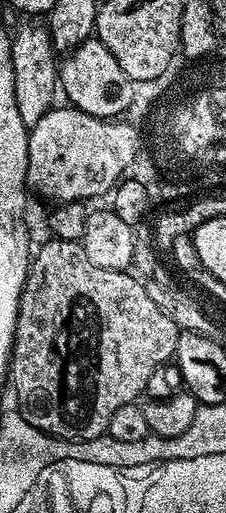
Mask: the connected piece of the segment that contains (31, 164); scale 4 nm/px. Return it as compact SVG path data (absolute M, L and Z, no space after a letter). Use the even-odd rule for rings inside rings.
M69 105L59 107L51 108L27 132L27 188L51 203L89 201L92 197L107 196L122 179L124 168L143 150L139 131L120 119L92 117Z

